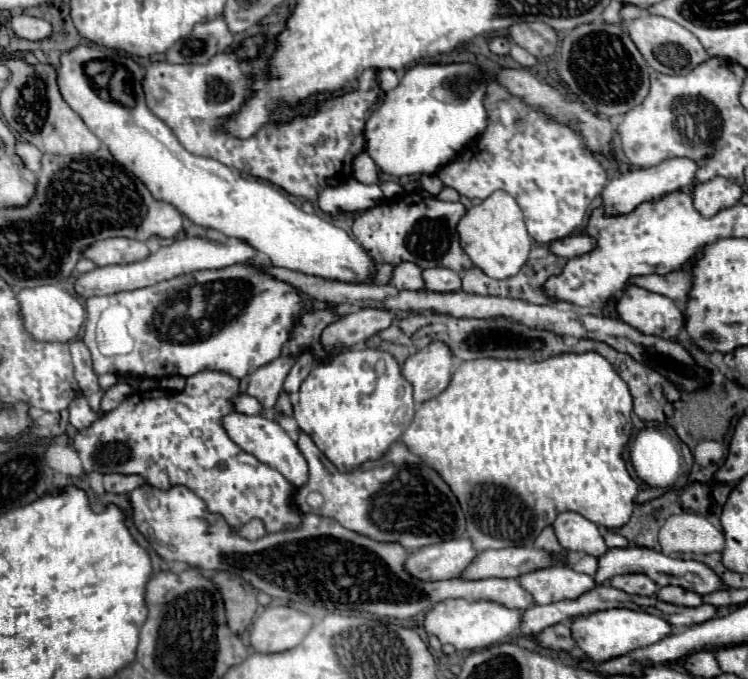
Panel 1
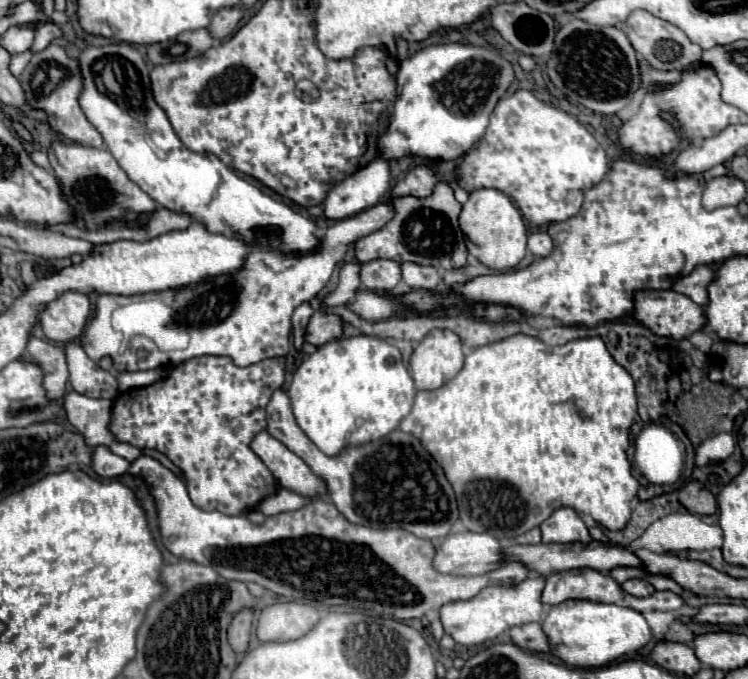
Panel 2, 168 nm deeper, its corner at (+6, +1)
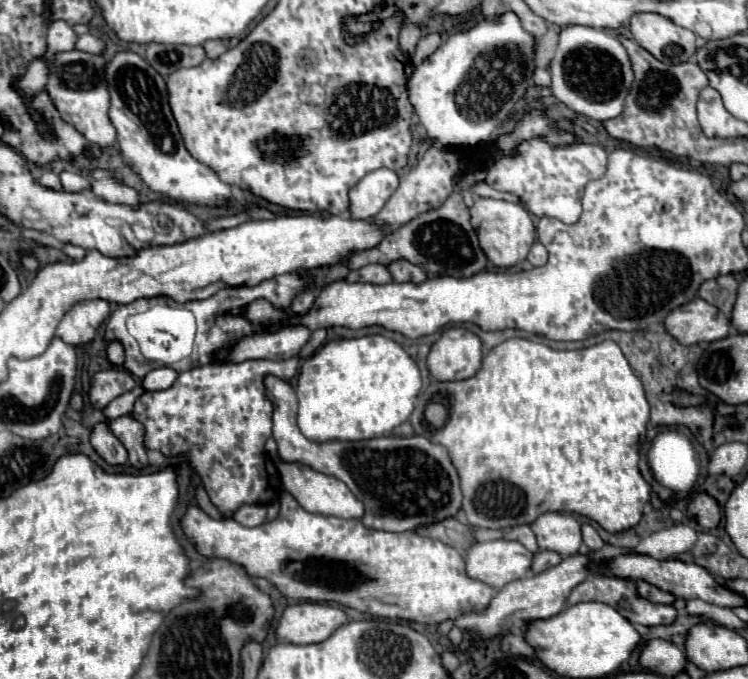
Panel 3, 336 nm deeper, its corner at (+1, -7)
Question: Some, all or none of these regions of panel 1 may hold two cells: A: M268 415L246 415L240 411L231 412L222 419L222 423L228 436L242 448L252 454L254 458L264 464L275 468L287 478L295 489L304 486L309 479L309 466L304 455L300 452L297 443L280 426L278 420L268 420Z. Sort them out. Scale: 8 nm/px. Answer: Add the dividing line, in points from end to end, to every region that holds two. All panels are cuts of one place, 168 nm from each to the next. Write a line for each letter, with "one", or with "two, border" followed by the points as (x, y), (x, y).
A: one

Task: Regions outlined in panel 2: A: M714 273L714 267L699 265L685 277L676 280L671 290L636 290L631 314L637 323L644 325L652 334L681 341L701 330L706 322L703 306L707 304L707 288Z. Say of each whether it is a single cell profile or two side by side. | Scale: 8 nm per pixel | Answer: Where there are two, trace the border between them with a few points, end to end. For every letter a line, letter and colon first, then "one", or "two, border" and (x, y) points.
A: two, border (671, 290), (673, 289), (685, 294), (702, 306)

